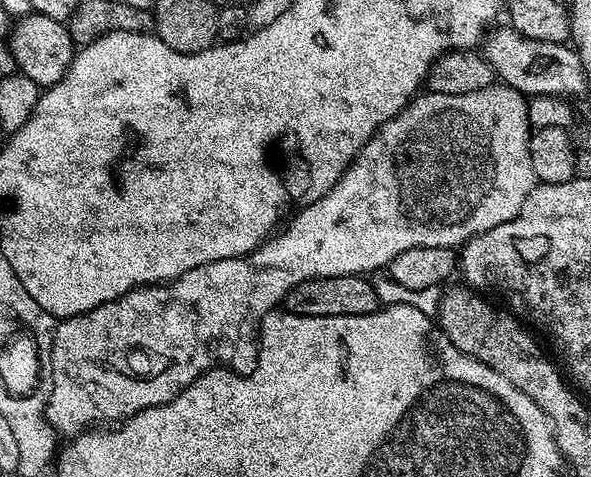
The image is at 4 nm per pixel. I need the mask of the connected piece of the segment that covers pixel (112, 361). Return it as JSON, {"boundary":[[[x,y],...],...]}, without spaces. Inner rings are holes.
{"boundary":[[[501,81],[495,82],[488,89],[480,89],[463,95],[426,93],[421,97],[415,97],[410,100],[410,103],[399,115],[392,117],[380,130],[375,131],[374,136],[362,146],[362,150],[355,155],[354,162],[343,171],[342,176],[338,178],[338,184],[327,195],[323,195],[314,203],[305,204],[295,214],[299,215],[286,228],[283,226],[277,234],[267,239],[254,251],[250,251],[247,255],[237,255],[231,259],[205,263],[196,269],[188,269],[188,273],[170,280],[169,283],[135,287],[128,294],[122,295],[118,299],[112,299],[108,303],[102,303],[99,307],[93,307],[91,311],[85,311],[83,315],[63,318],[53,330],[54,344],[50,347],[54,381],[50,384],[50,393],[44,412],[44,418],[50,422],[51,428],[49,427],[49,430],[59,436],[61,436],[60,434],[78,435],[85,427],[90,427],[93,423],[102,423],[105,419],[125,421],[138,411],[149,407],[159,407],[172,401],[180,392],[188,389],[188,385],[192,385],[192,381],[196,381],[205,371],[226,361],[222,359],[229,357],[234,343],[248,338],[249,335],[251,338],[257,332],[262,318],[275,310],[285,300],[286,294],[293,287],[304,281],[340,275],[365,276],[370,273],[366,271],[378,271],[381,267],[383,270],[397,255],[408,249],[416,249],[417,247],[458,249],[465,245],[469,239],[484,234],[488,229],[496,229],[496,225],[504,225],[504,221],[512,221],[512,217],[516,217],[520,213],[524,201],[534,192],[536,186],[531,151],[532,124],[527,102],[527,96],[512,87],[507,87]]]}

